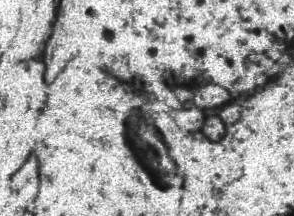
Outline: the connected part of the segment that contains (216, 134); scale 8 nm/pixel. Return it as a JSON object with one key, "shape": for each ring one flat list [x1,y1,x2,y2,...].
{"shape":[[212,114,212,116,206,118,206,124,204,124,202,132,206,134,206,138,210,138,210,140,216,142,218,138,222,138,222,134,226,134,226,124,220,120,220,116]]}

